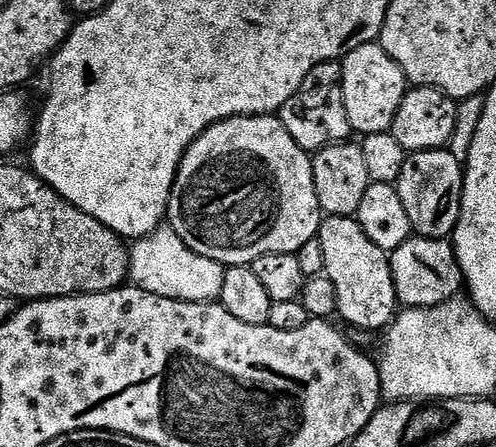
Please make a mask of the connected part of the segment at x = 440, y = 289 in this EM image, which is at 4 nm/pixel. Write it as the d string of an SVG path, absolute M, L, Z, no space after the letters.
M411 237L390 255L392 281L403 308L435 307L447 303L463 290L464 280L454 252L453 242L445 239L419 239Z

